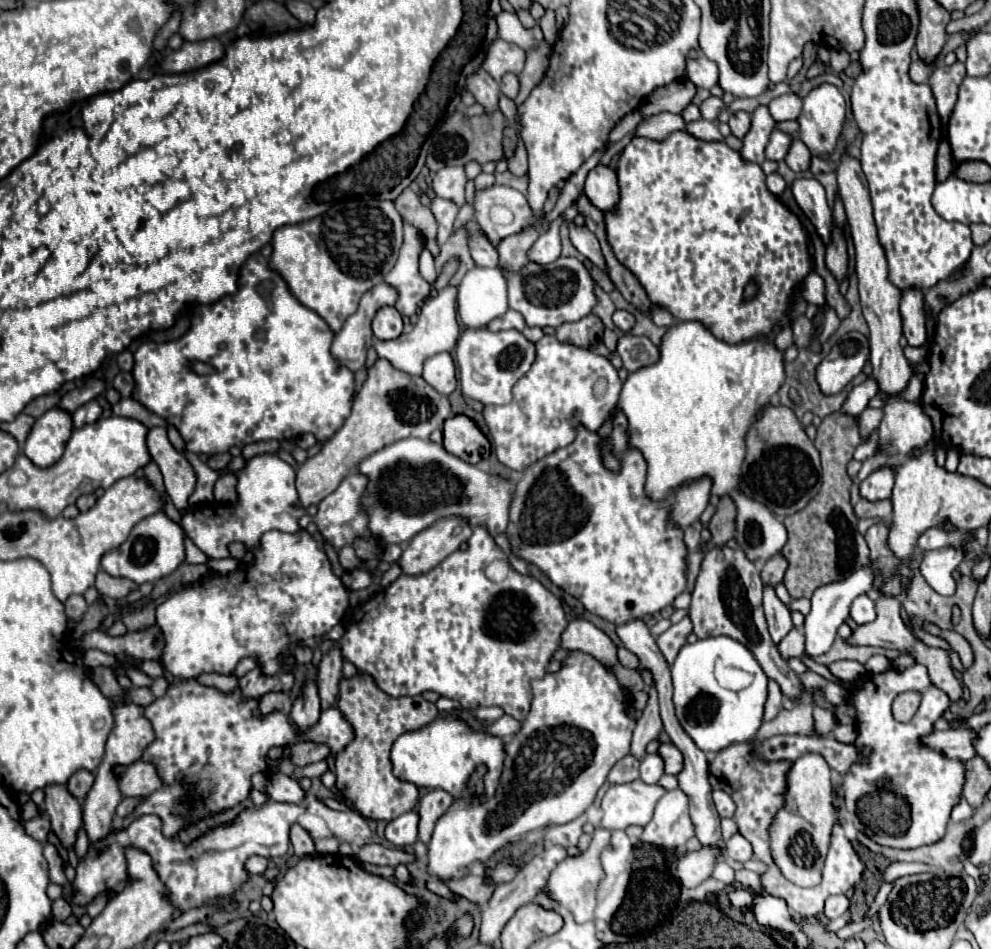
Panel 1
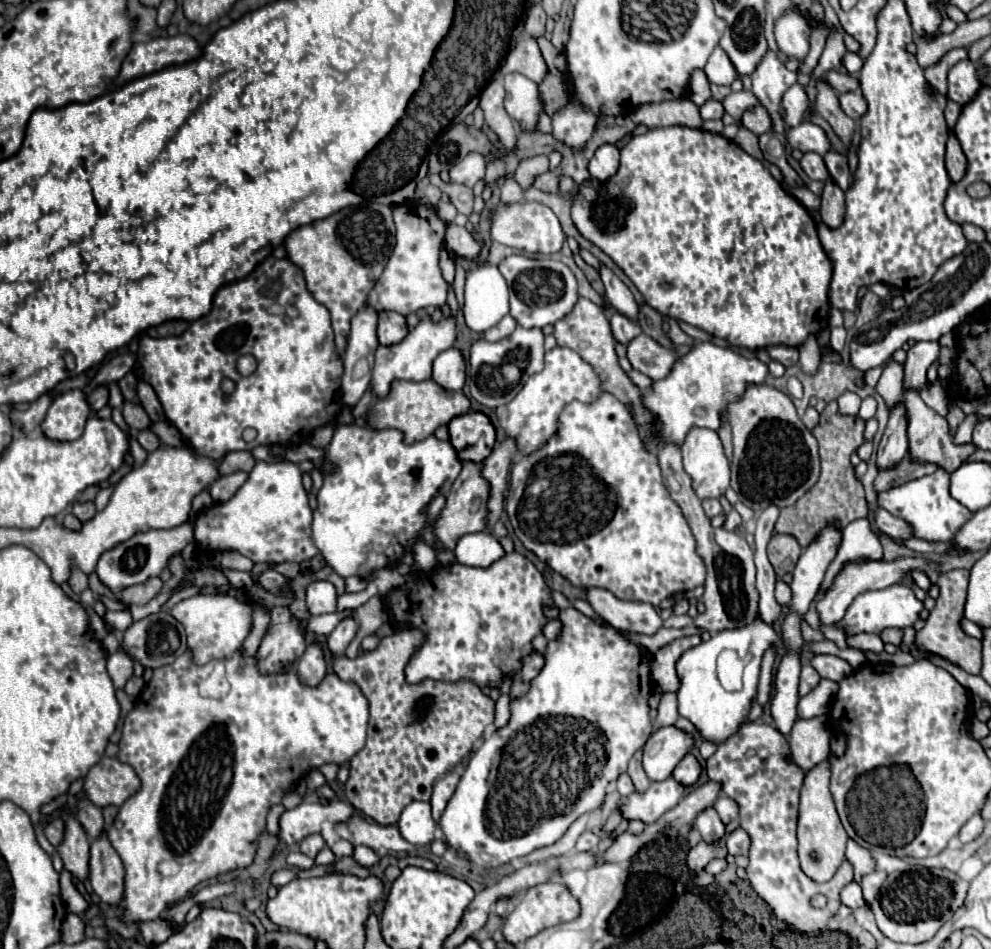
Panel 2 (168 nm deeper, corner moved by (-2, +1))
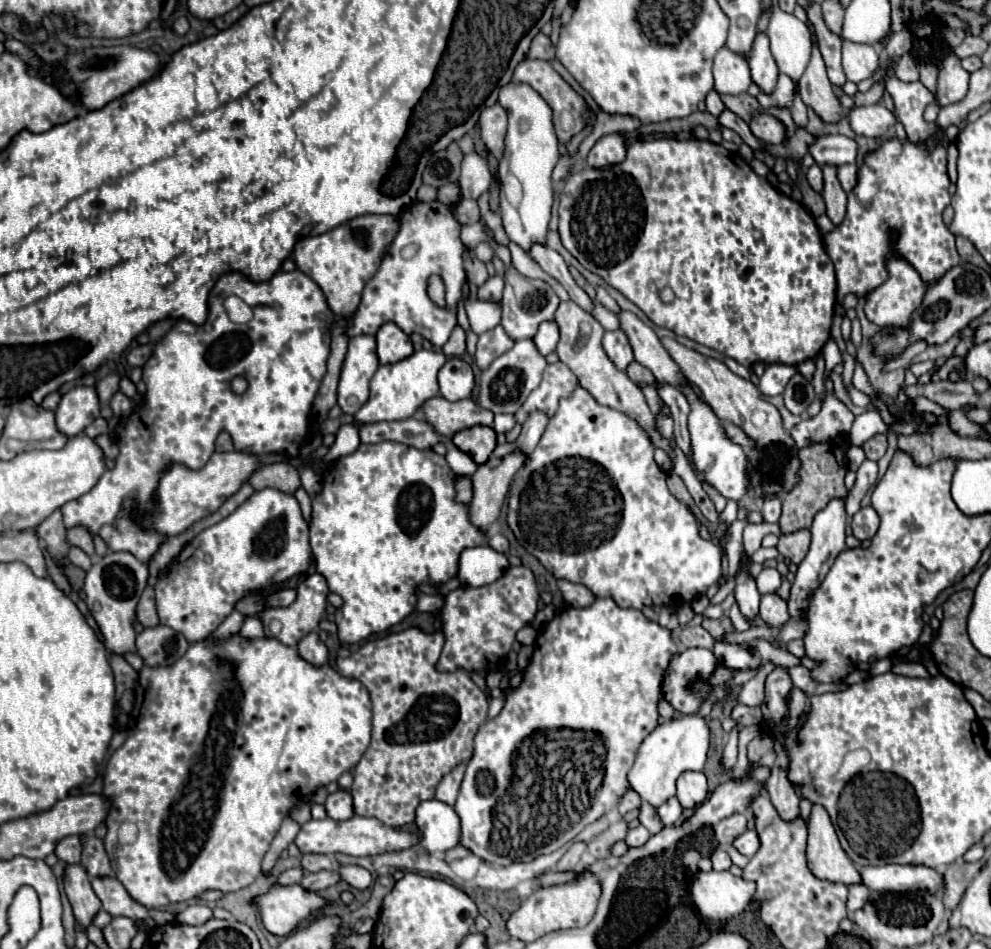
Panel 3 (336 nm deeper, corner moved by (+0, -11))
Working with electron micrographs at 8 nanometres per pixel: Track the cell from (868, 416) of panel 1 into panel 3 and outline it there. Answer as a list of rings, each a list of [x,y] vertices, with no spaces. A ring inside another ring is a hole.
[[[866,459],[860,468],[856,472],[856,482],[854,487],[850,489],[848,493],[848,499],[846,499],[846,513],[849,517],[852,517],[858,509],[860,509],[860,501],[862,497],[866,495],[866,491],[870,487],[874,487],[878,480],[878,465],[876,461],[870,461]]]

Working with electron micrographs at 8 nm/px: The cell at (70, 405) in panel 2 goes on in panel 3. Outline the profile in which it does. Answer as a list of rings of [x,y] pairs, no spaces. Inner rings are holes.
[[[78,385],[62,397],[56,409],[56,425],[62,433],[74,437],[80,435],[98,415],[100,401],[96,395],[96,387]]]

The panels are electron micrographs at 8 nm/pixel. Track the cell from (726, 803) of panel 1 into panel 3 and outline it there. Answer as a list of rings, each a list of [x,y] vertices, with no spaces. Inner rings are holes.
[[[736,813],[736,815],[730,815],[730,817],[722,819],[720,823],[714,825],[716,841],[718,841],[720,845],[734,843],[734,839],[746,831],[746,823],[748,823],[748,819],[746,819],[746,815],[742,815],[742,813]]]

